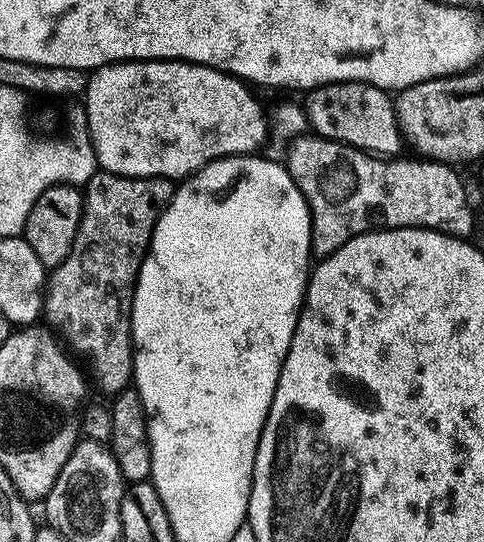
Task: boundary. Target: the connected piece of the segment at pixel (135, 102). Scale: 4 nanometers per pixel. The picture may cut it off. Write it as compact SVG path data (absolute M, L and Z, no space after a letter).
M137 60L135 62L111 62L109 66L99 66L88 74L88 87L82 95L82 109L88 118L88 138L96 153L96 164L101 171L109 174L121 174L127 178L170 178L183 180L205 164L216 158L229 158L235 154L252 154L265 145L269 123L266 110L260 107L260 102L248 90L239 78L216 70L212 66L200 66L197 62L178 62L175 60Z

